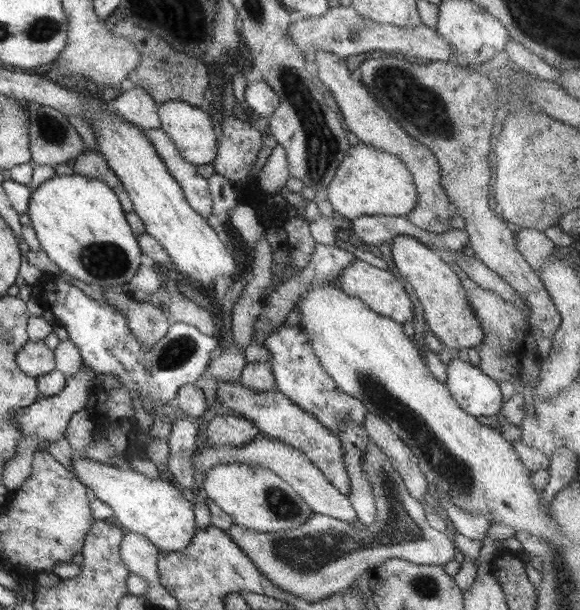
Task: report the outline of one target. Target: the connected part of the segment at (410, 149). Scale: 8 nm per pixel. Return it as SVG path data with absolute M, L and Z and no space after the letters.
M316 49L316 53L312 54L310 59L315 61L313 72L318 74L320 82L328 87L342 111L347 129L354 132L362 144L396 155L412 173L417 190L417 203L414 210L407 214L408 220L414 226L433 232L433 234L443 234L450 230L452 228L450 203L452 202L442 188L442 170L432 151L412 138L412 135L408 135L396 122L396 119L390 117L390 113L384 110L380 103L376 102L372 93L366 89L361 80L352 78L348 66L341 58L337 58L328 51Z

